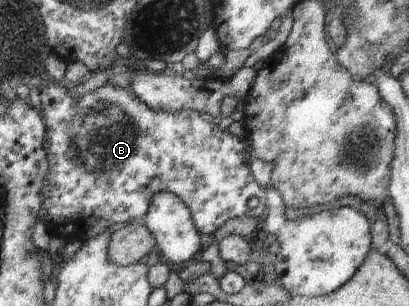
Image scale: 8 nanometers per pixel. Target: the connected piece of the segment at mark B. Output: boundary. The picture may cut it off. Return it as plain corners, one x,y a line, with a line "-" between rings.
109,80
76,100
71,97
71,86
66,81
54,81
39,90
50,162
50,172
42,187
42,220
57,226
56,236
64,241
82,240
98,220
110,221
111,225
144,222
159,192
173,192
179,196
202,234
214,234
221,224
237,216
262,219
265,215
266,191
251,178
247,168
249,162
245,162
245,142
231,136
227,129
221,130
205,122
195,110
155,112
134,92
127,92

